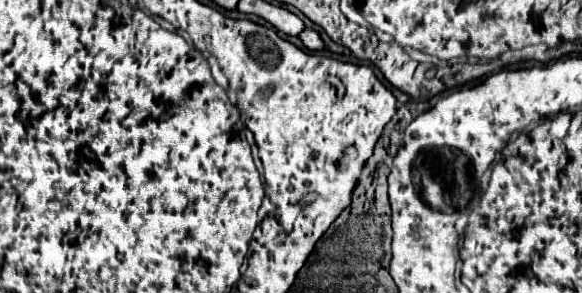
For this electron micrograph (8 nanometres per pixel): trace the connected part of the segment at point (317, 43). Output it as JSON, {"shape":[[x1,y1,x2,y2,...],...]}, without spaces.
{"shape":[[305,28,305,30,299,34,299,38,301,38,301,42,305,44,305,48,309,48,309,50,321,50,321,48,323,48,323,40,319,38,317,30,313,30,313,28]]}

